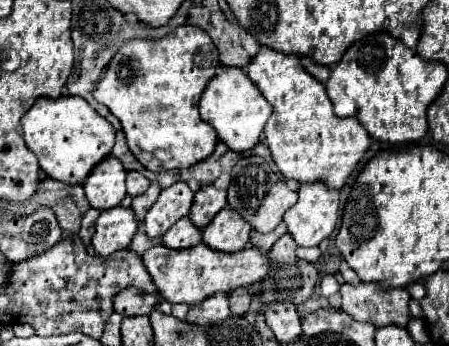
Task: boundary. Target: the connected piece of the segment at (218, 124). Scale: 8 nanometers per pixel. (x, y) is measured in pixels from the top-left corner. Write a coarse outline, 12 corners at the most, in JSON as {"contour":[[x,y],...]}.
{"contour":[[223,69],[199,101],[231,151],[253,149],[273,109],[241,69]]}

